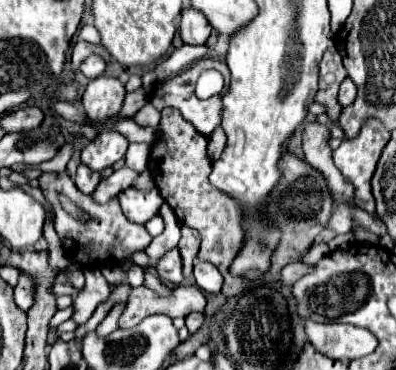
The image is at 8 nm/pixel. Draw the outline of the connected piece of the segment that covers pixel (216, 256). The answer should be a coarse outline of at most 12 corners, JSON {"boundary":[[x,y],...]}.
{"boundary":[[174,109],[152,145],[150,173],[182,225],[202,235],[200,261],[238,297],[228,273],[244,243],[242,207],[208,175],[208,137]]}

